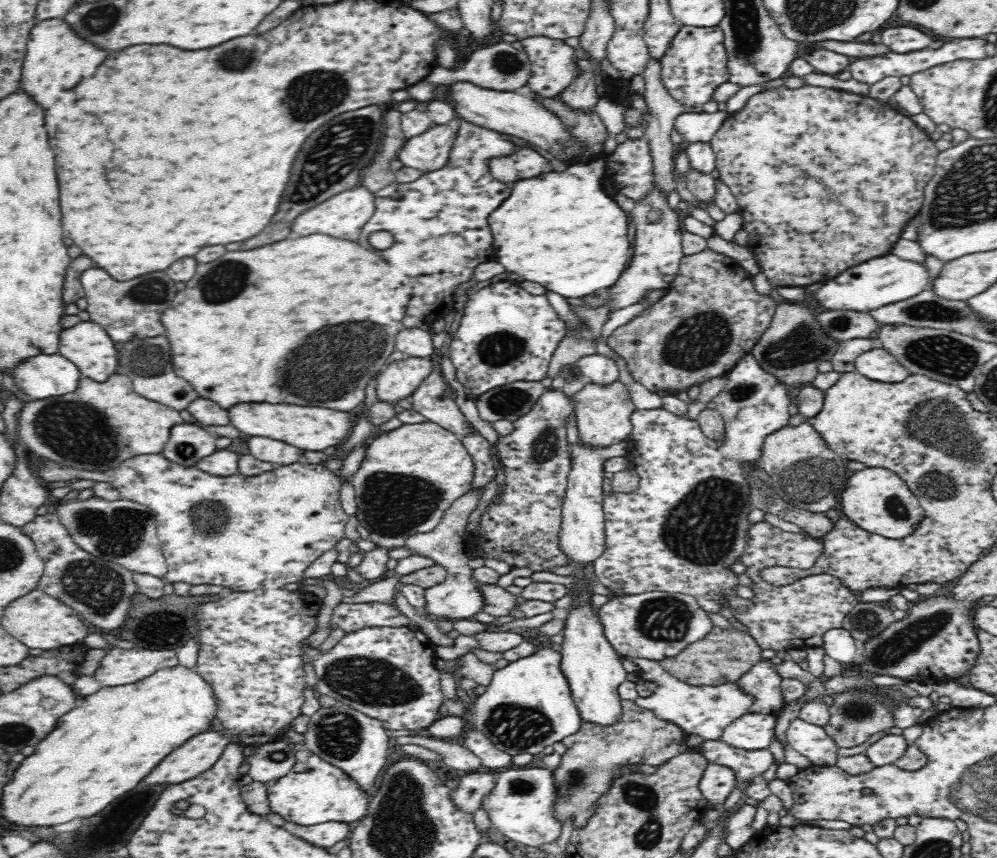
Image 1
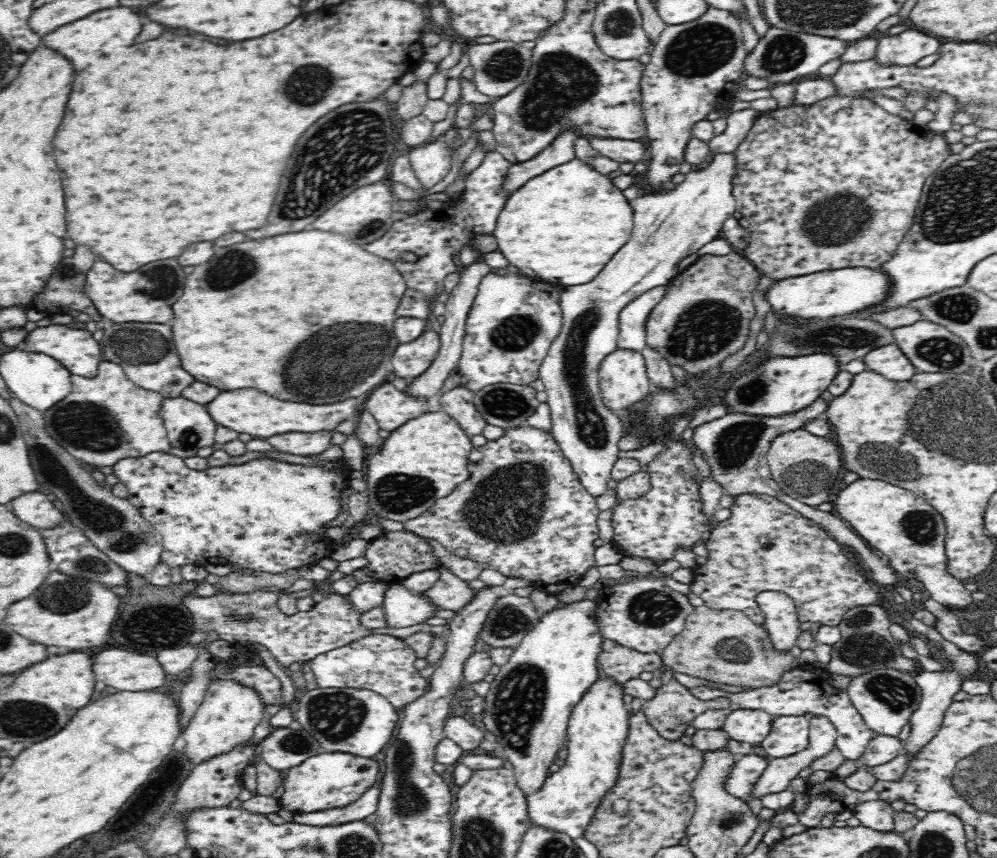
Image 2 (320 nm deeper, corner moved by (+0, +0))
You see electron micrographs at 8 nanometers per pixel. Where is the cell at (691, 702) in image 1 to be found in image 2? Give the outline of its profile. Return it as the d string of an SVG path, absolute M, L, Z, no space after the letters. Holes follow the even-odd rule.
M803 664L802 666L796 666L791 671L785 672L782 678L769 687L762 687L757 689L748 689L741 692L728 692L724 690L718 690L706 686L699 686L691 688L692 694L698 698L702 703L708 705L705 712L702 712L694 721L693 725L696 729L719 730L723 729L723 725L726 716L729 716L730 712L739 709L762 710L767 714L770 714L773 718L778 716L805 716L805 714L811 713L816 716L824 716L830 723L833 724L837 731L837 742L835 748L850 760L857 760L862 756L862 753L866 751L868 744L875 738L876 733L870 728L867 728L866 722L863 720L862 715L858 712L858 709L852 705L852 699L848 696L847 690L834 687L830 683L832 680L832 673L826 668L821 666L815 666L813 664Z

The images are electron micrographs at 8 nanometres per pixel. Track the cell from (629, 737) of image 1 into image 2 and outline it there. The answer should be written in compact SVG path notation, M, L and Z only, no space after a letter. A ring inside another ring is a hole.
M665 662L660 664L660 668L657 669L657 677L660 678L662 685L657 688L656 694L652 700L644 701L642 705L642 712L646 715L648 723L652 724L652 727L658 731L664 739L679 740L680 737L685 736L685 730L690 726L690 723L705 712L708 705L702 703L696 698L690 688L682 685L676 679L674 674L677 673L673 668L670 668Z

